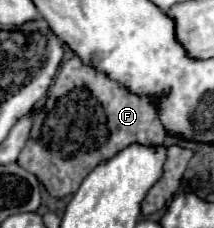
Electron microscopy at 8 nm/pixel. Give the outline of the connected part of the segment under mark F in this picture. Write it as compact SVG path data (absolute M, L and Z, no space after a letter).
M77 56L63 62L47 100L33 120L29 140L21 150L17 164L29 170L45 190L63 198L73 194L93 166L107 162L131 144L161 146L165 130L157 120L157 108L149 98L129 94L105 74L85 66Z

